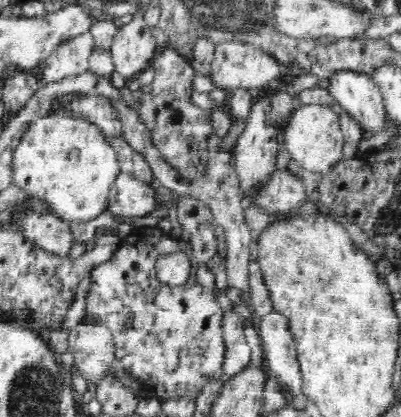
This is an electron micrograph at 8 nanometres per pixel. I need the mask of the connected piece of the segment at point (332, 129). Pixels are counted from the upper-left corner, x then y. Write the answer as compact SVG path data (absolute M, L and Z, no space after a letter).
M311 103L297 107L284 126L284 134L280 140L290 153L290 159L303 169L317 171L320 175L342 159L344 139L340 119L329 106Z

